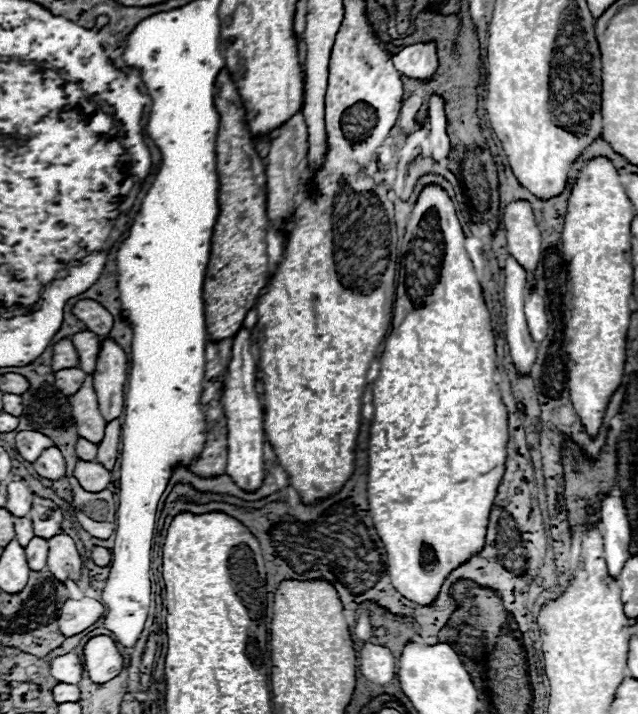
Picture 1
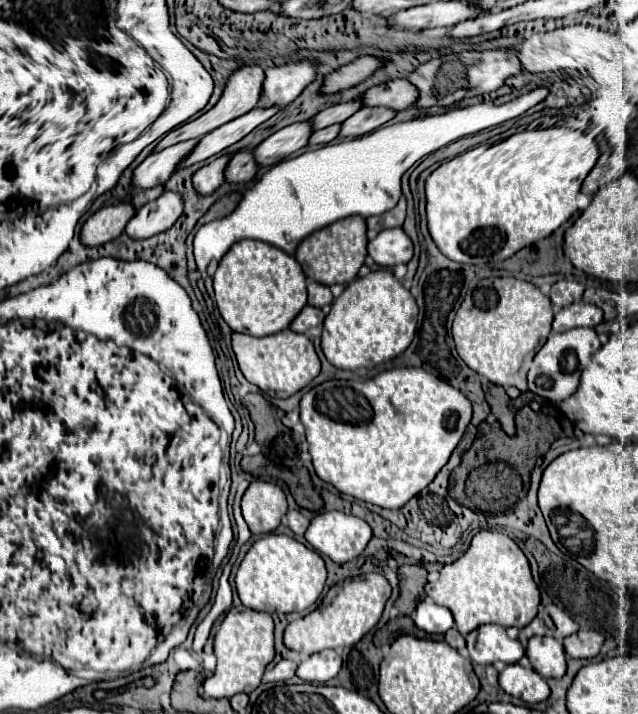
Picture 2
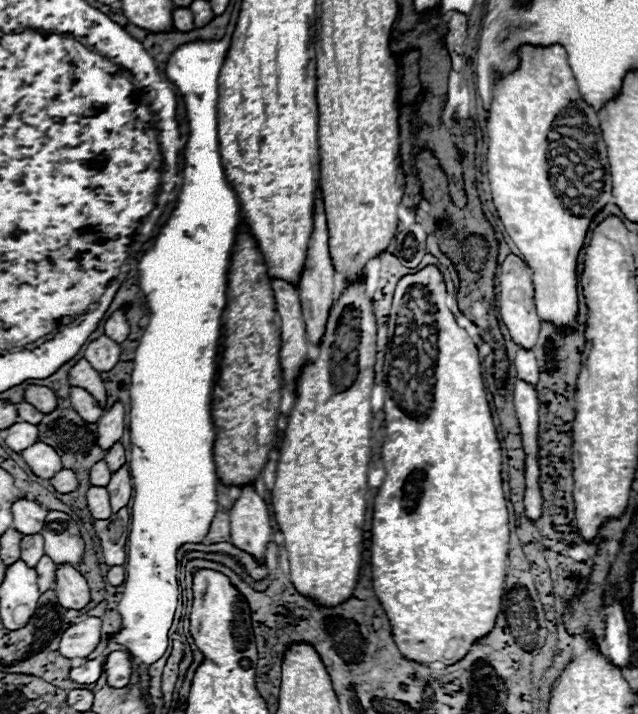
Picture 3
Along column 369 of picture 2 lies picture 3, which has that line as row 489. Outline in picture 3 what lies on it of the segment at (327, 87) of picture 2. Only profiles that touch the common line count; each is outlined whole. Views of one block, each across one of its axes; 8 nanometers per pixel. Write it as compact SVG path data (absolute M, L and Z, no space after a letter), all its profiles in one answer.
M60 470L52 480L50 480L50 484L60 492L60 494L68 494L68 492L74 492L74 490L78 490L78 478L76 478L76 474L72 472L72 470Z

